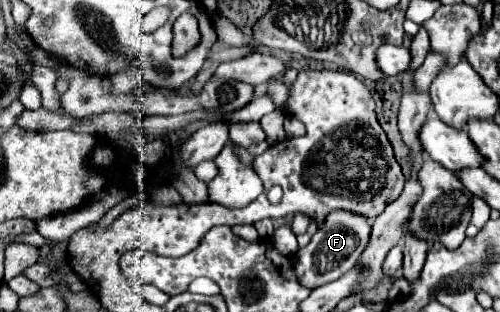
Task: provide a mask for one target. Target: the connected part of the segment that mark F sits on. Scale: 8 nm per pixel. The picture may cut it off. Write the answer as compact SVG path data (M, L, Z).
M335 210L327 214L323 226L313 234L311 242L305 248L299 248L295 254L295 272L303 286L317 288L335 278L341 278L351 266L361 258L363 250L369 246L371 222L367 218L359 218L359 214L351 214L349 210Z

